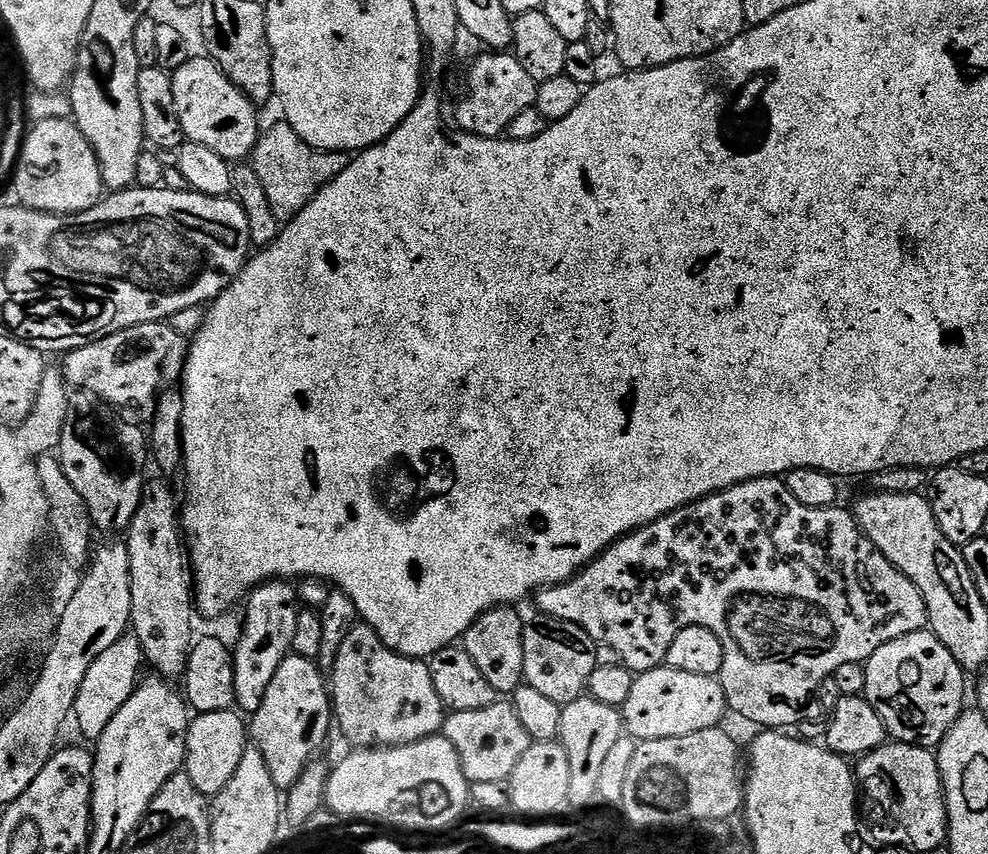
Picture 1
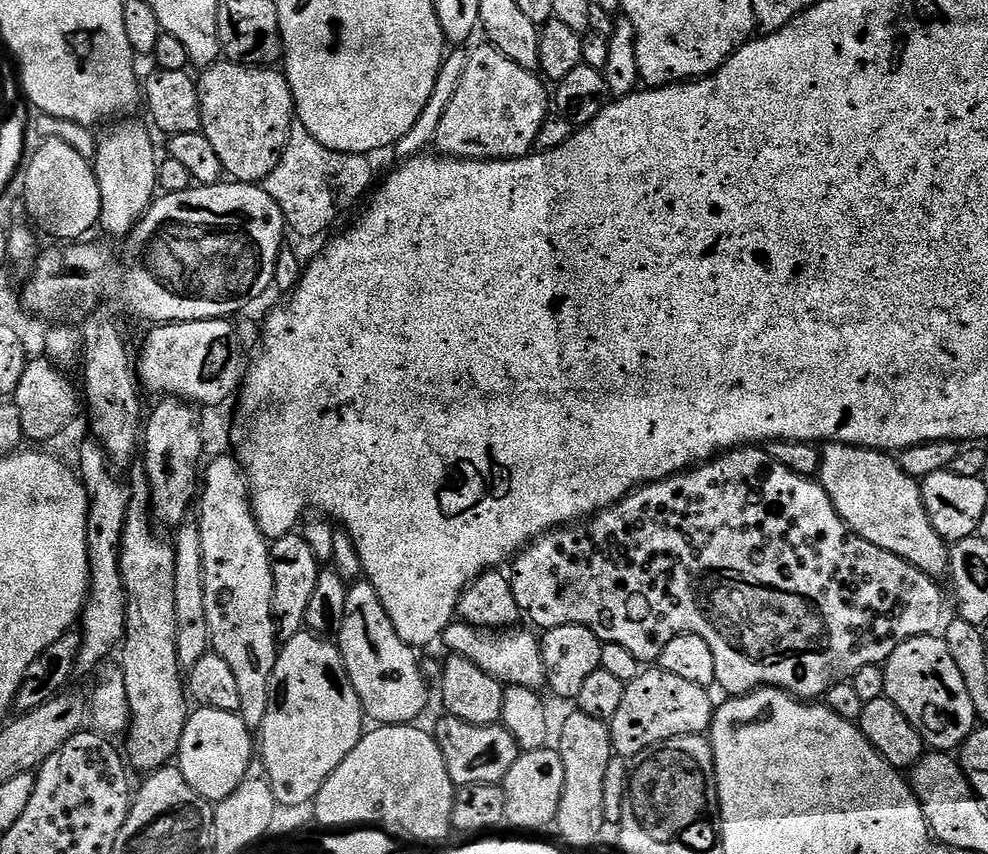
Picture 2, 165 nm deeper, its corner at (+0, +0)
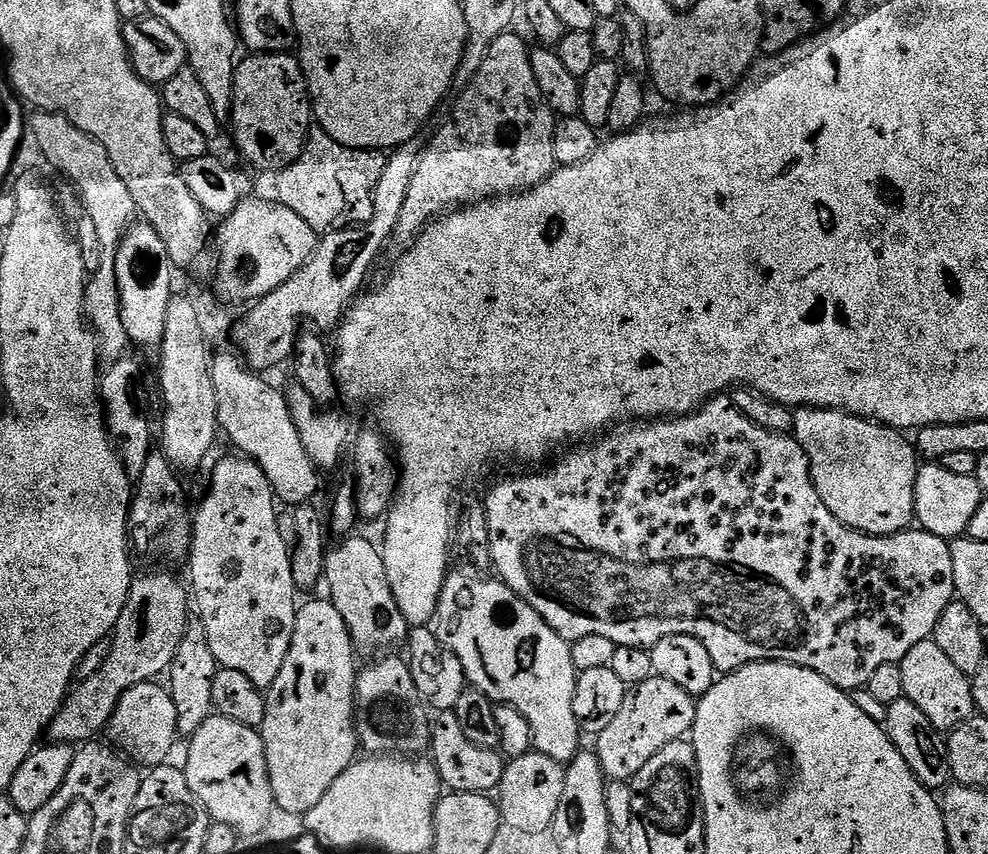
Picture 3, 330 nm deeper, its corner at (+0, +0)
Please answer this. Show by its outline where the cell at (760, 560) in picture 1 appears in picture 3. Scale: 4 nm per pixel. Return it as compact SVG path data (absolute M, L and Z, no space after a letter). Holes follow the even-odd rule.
M717 394L701 408L686 416L661 418L651 422L617 423L597 440L600 440L597 444L584 442L581 443L584 444L581 448L566 453L549 472L540 472L537 476L512 476L509 480L494 485L489 490L488 497L483 497L482 500L484 513L488 515L488 525L490 526L491 567L496 568L495 575L503 580L506 586L510 586L510 590L518 593L564 640L571 642L578 638L586 638L586 634L602 634L602 638L610 638L610 642L614 642L618 646L634 646L650 650L667 636L689 636L698 638L698 642L702 642L702 646L706 646L706 650L710 650L710 658L714 662L717 673L727 674L747 664L757 664L763 660L781 660L787 664L814 670L818 674L822 674L822 678L826 678L826 682L834 682L834 686L838 686L843 692L852 694L855 693L855 688L863 689L867 685L870 674L874 674L874 670L878 670L878 666L899 664L906 658L906 654L910 654L910 650L914 650L914 646L918 646L918 642L929 639L934 626L938 626L938 618L942 618L942 610L946 610L946 606L950 606L956 596L954 558L949 541L923 530L915 530L916 532L905 530L896 532L892 536L868 536L865 532L848 528L842 522L838 522L838 518L834 518L834 514L830 514L830 510L826 510L826 502L822 502L822 498L818 498L818 490L812 485L810 462L806 458L802 446L796 441L795 435L762 430L762 426L758 426L753 420L741 414L738 406L734 406L731 395Z

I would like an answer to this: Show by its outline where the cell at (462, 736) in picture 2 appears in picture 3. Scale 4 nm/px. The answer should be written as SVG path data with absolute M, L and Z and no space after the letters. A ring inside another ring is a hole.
M437 711L430 720L430 759L440 775L441 785L449 792L492 794L502 782L505 757L495 748L483 748L466 738L455 711Z

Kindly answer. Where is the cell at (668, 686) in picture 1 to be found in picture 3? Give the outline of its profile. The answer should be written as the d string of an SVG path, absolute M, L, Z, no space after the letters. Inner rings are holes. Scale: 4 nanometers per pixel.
M652 675L649 680L635 685L629 691L622 710L606 730L602 730L594 740L594 751L608 780L631 781L633 776L666 746L675 740L683 740L691 733L696 717L696 700L682 686L666 682L666 678Z

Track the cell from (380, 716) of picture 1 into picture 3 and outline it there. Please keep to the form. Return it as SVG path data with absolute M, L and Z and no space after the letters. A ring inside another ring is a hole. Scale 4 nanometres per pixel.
M356 535L341 539L337 548L327 549L324 557L324 580L329 592L327 595L338 614L342 614L342 622L346 622L353 645L361 649L388 650L391 649L388 648L391 644L396 644L399 640L400 643L407 641L410 625L402 610L398 610L398 602L394 602L394 594L386 578L383 551Z

